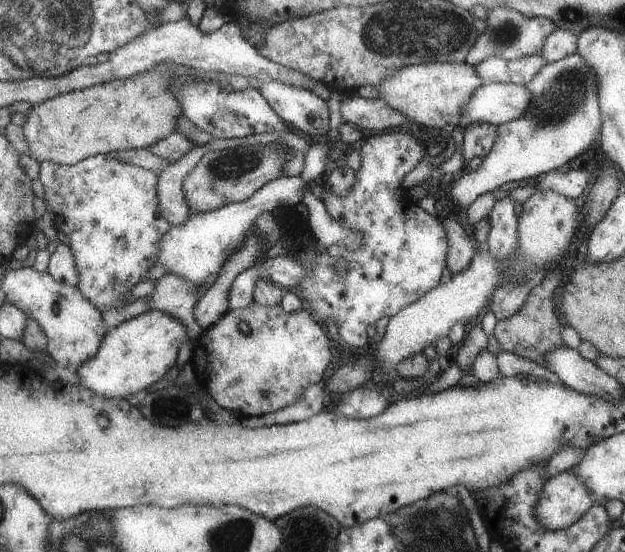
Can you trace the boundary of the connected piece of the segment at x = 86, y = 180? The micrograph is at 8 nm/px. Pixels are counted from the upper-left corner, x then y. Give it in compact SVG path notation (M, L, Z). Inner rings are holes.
M109 154L85 158L72 166L49 160L40 164L39 179L45 191L47 211L52 215L55 229L68 236L80 270L78 288L102 312L125 307L128 293L157 265L159 242L172 228L172 223L162 213L158 192L160 175L155 170L126 164Z

